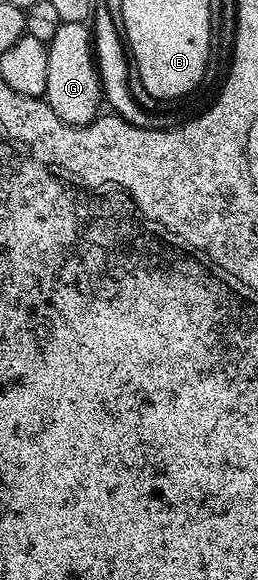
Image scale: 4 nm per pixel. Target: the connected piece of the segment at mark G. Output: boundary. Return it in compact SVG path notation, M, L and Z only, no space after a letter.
M61 23L48 43L48 86L44 99L66 124L90 124L98 119L104 99L92 47L92 32L86 24Z

